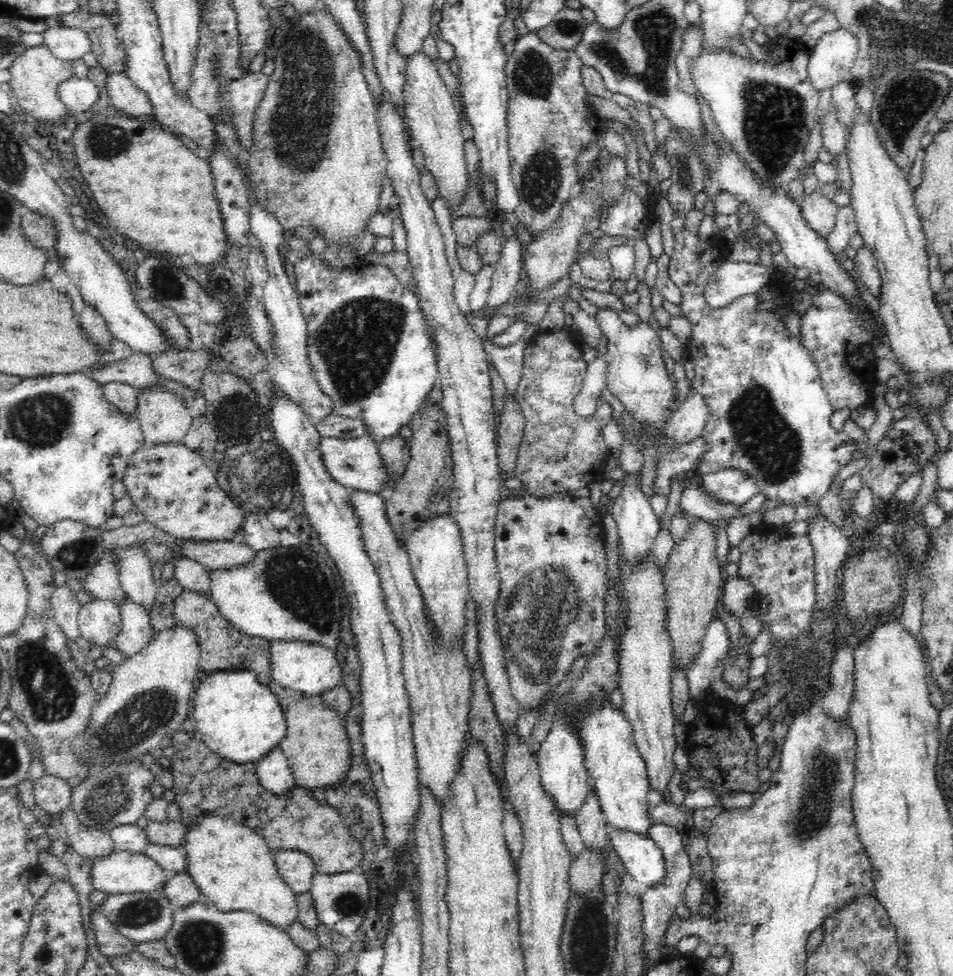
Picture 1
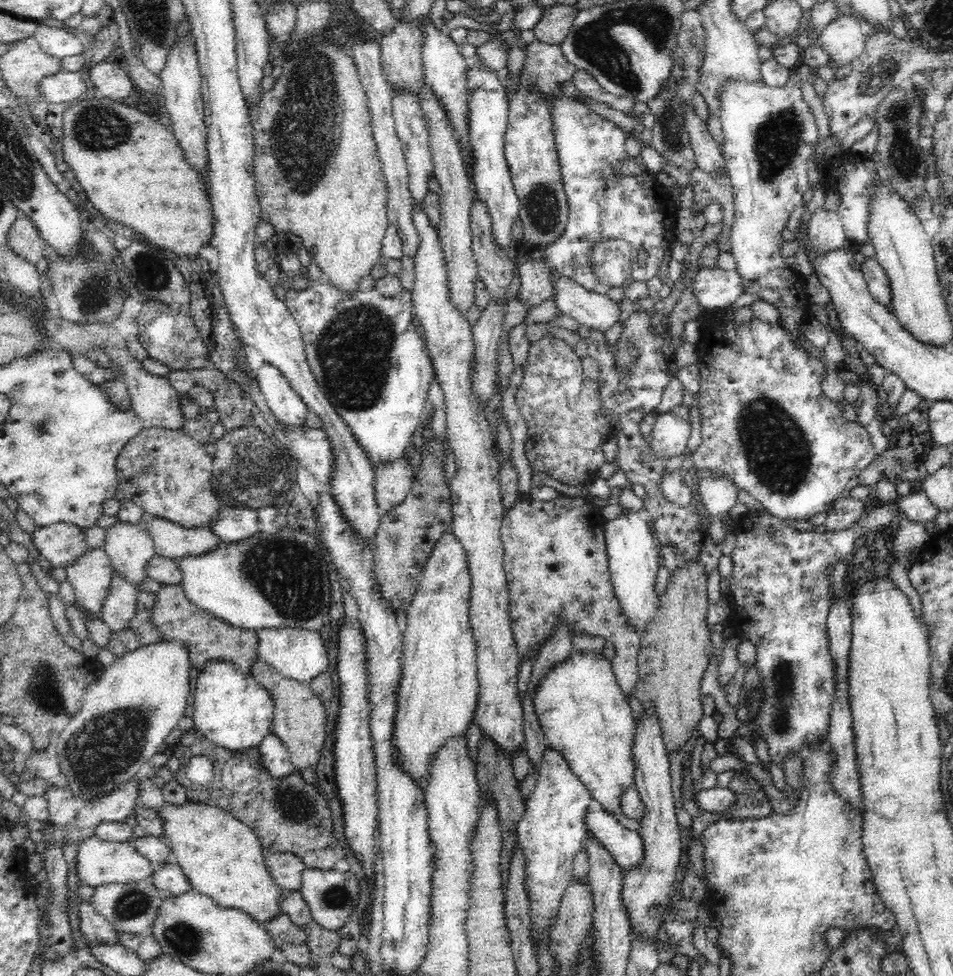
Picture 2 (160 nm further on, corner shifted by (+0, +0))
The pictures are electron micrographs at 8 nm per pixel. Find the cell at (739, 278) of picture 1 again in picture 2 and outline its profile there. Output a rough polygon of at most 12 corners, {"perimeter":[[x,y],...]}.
{"perimeter":[[702,268],[690,290],[703,309],[744,294],[735,269]]}

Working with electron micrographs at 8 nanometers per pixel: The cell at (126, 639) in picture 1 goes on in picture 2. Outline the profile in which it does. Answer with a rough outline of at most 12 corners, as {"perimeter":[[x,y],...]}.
{"perimeter":[[114,570],[101,616],[111,631],[127,627],[139,591]]}

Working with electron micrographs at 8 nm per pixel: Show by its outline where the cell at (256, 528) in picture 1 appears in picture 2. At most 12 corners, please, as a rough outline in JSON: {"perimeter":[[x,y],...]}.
{"perimeter":[[224,505],[209,529],[228,543],[260,532],[256,509]]}

